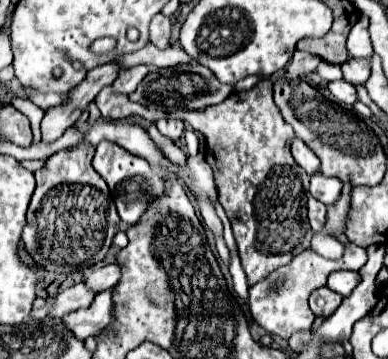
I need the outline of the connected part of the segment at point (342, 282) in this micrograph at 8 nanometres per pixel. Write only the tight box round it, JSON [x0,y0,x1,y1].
[327,271,359,297]

